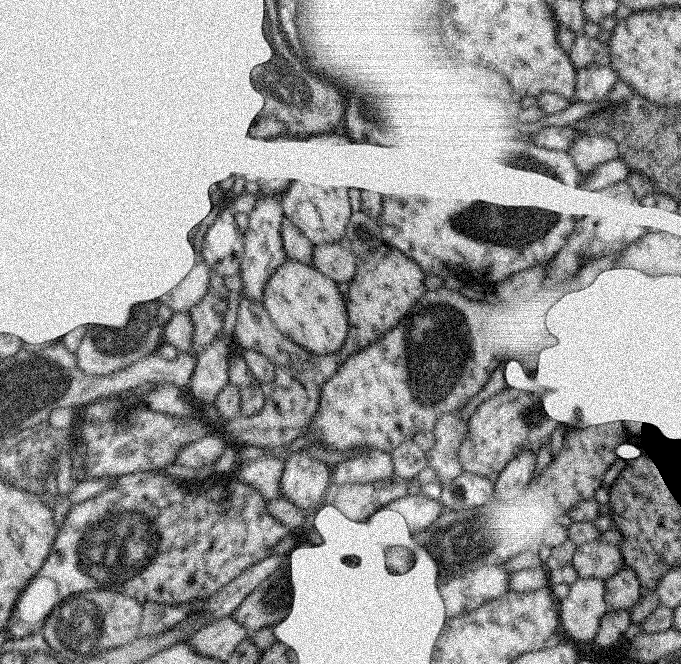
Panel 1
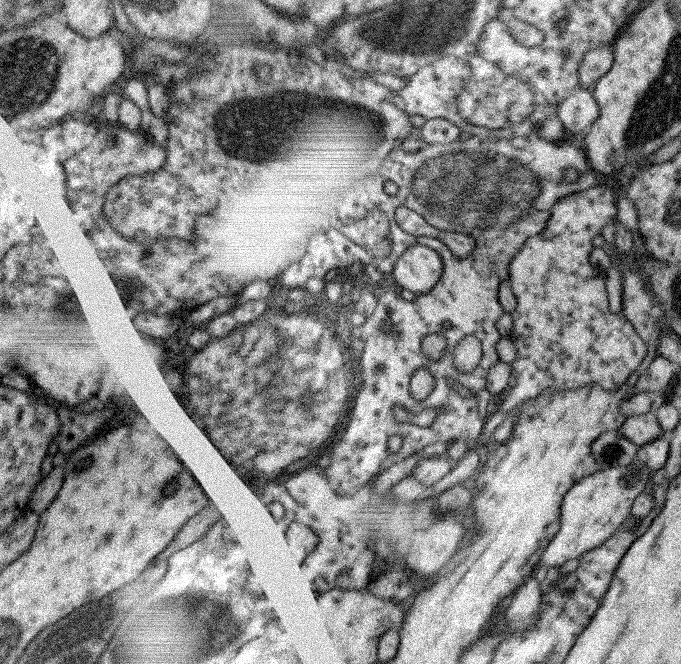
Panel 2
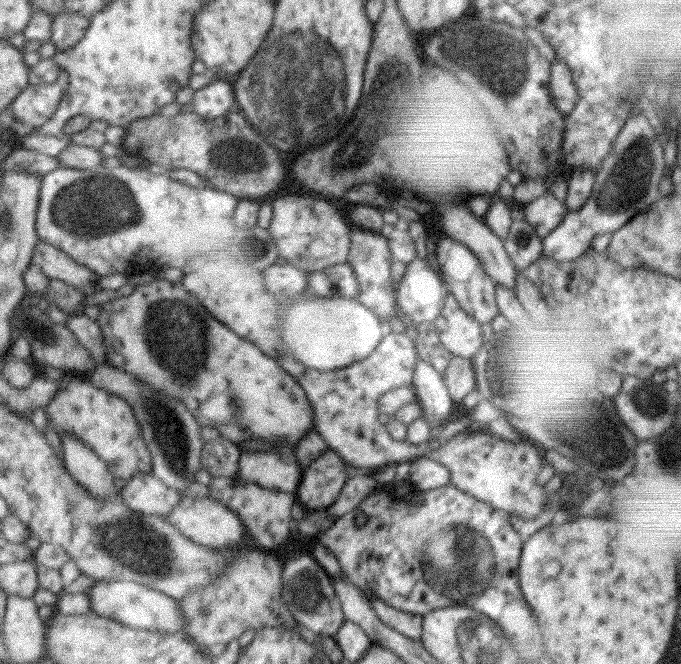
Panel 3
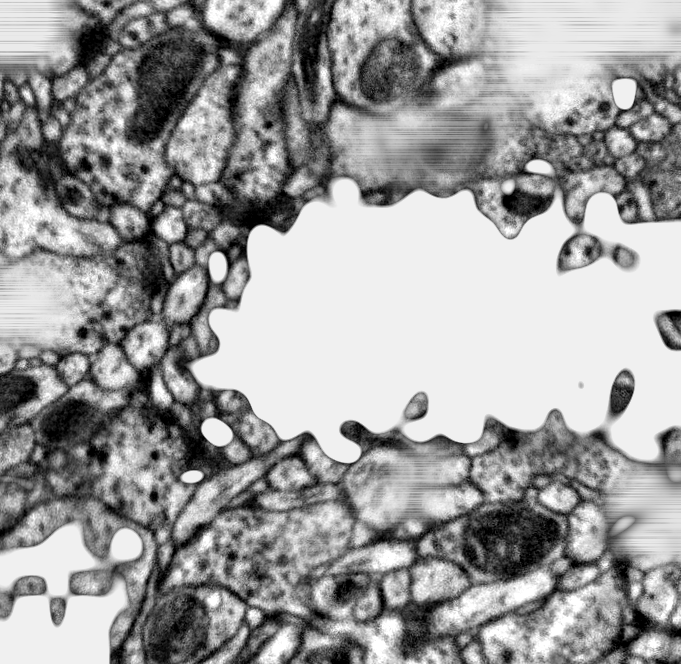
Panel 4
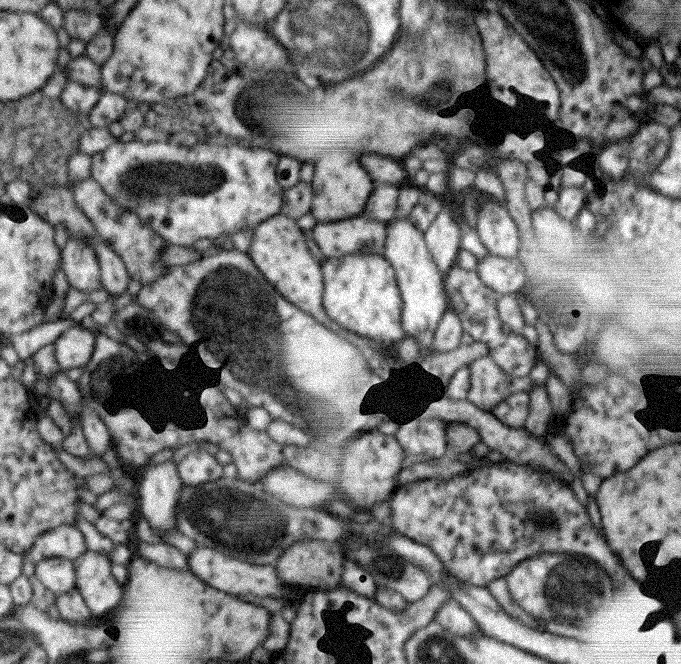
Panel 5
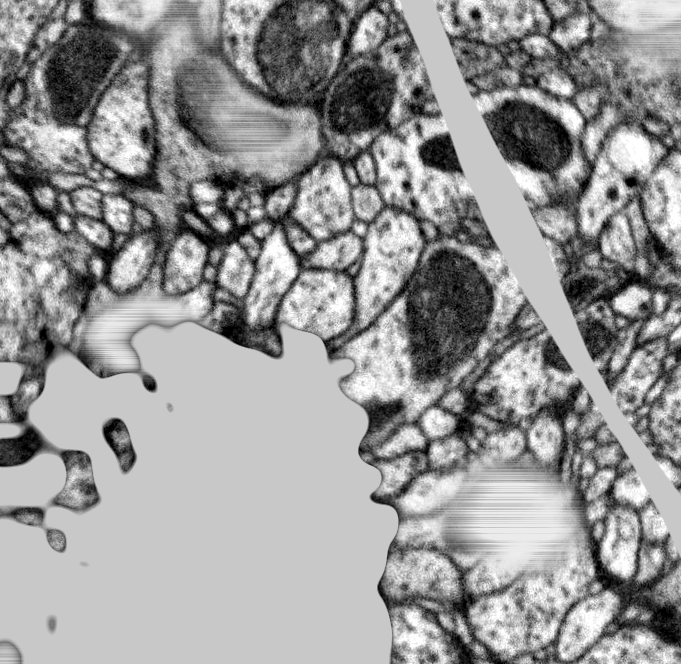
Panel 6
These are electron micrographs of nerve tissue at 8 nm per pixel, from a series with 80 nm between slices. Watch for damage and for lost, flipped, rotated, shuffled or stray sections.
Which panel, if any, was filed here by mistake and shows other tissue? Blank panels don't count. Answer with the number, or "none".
2

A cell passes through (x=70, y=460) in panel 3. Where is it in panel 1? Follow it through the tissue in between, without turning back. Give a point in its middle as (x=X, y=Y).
(x=513, y=481)

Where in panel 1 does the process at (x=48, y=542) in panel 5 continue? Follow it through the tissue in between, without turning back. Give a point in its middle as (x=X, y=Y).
(x=596, y=560)

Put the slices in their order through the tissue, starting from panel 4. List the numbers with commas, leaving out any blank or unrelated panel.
4, 5, 6, 1, 3

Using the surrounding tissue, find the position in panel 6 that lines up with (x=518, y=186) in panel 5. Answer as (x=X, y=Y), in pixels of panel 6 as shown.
(x=157, y=225)

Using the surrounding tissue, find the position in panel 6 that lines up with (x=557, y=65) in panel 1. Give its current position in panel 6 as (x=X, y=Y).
(x=531, y=6)

